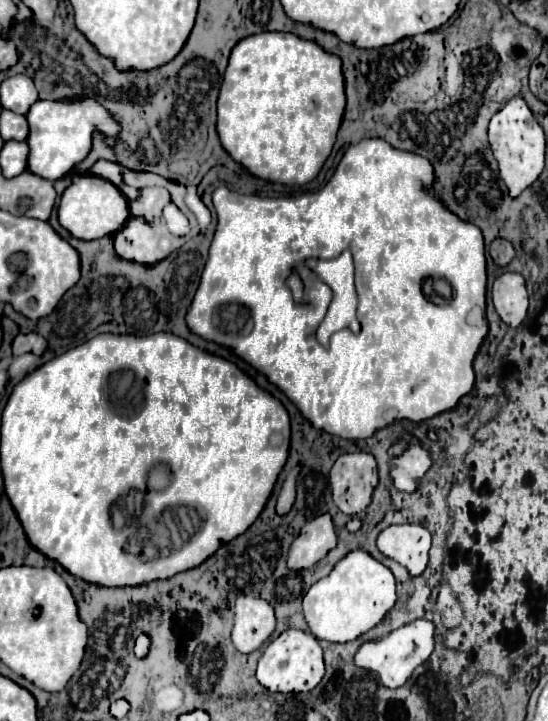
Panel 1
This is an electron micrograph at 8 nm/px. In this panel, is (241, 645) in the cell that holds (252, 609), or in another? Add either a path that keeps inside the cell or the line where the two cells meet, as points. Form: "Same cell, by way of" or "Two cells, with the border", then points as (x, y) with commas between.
Same cell, by way of (240, 627)

